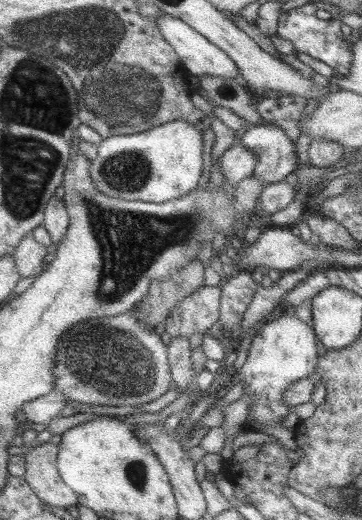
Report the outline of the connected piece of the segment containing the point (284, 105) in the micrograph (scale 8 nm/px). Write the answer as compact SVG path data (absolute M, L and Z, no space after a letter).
M280 95L277 99L265 97L258 102L259 114L269 123L278 126L283 133L296 142L300 132L297 120L310 102L301 96Z

